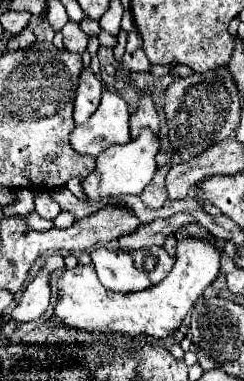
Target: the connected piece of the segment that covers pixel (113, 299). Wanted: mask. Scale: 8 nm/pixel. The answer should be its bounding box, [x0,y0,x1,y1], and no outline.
[53,236,223,338]

